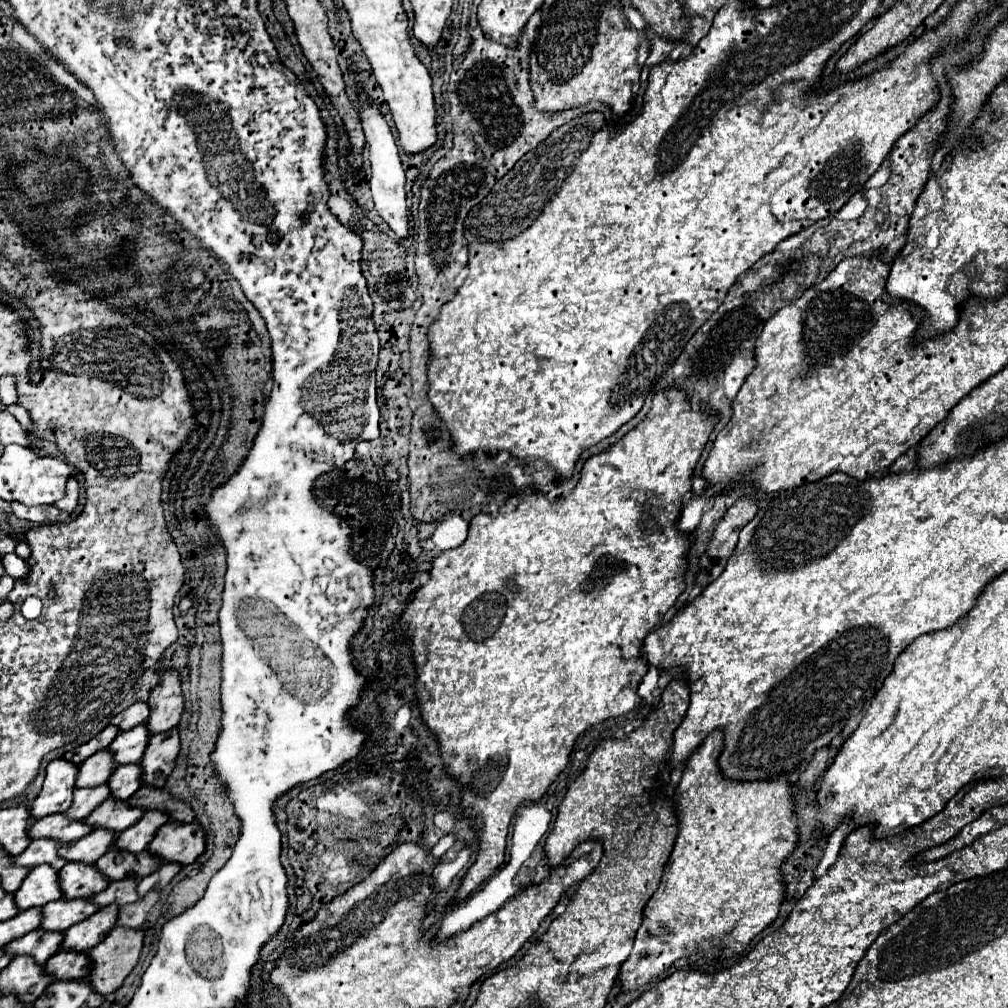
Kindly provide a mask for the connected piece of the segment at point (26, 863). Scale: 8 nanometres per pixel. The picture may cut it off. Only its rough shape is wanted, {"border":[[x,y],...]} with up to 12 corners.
{"border":[[34,839],[16,857],[22,867],[48,863],[58,871],[68,863],[60,841]]}

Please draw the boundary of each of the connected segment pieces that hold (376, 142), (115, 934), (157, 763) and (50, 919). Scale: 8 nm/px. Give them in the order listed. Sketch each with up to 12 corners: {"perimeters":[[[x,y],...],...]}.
{"perimeters":[[[376,107],[362,109],[378,215],[408,237],[404,169]],[[114,927],[90,949],[96,993],[114,993],[136,967],[142,929]],[[178,727],[152,735],[142,783],[164,787],[180,753]],[[92,899],[42,907],[44,931],[66,931],[100,907]]]}

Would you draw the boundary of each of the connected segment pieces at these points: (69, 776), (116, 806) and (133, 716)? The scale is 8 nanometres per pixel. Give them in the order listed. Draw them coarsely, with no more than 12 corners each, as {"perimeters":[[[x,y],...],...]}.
{"perimeters":[[[56,759],[46,767],[32,817],[64,813],[74,799],[78,763]],[[110,797],[84,821],[116,833],[132,827],[144,809]],[[138,701],[122,711],[118,727],[132,729],[148,719],[148,703]]]}

